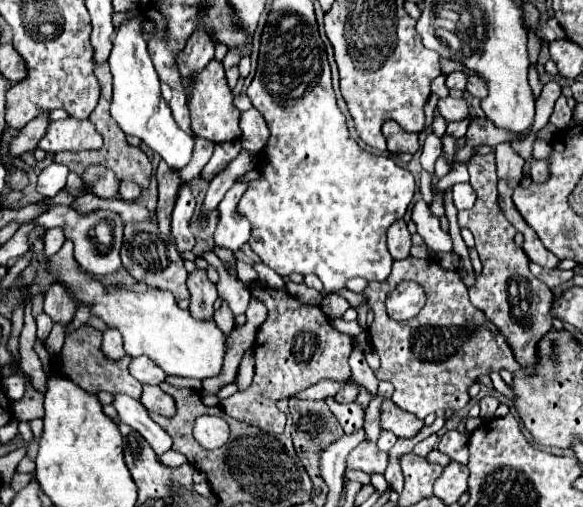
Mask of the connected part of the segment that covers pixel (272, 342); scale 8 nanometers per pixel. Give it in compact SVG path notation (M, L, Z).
M254 284L250 292L268 308L268 320L258 328L254 344L254 356L260 362L256 364L252 386L246 392L232 394L220 402L220 406L236 420L250 422L252 426L258 426L266 432L280 434L284 430L286 416L282 416L282 412L276 408L276 402L314 386L322 378L346 380L350 376L348 356L352 352L352 344L350 336L344 336L332 328L320 306L302 304L288 292L272 290L262 284Z

